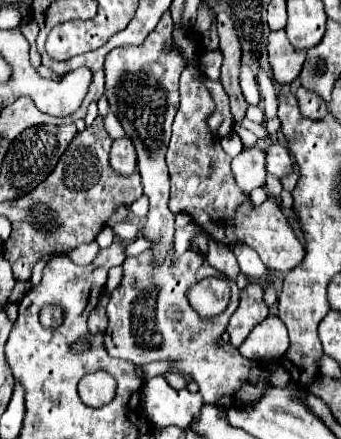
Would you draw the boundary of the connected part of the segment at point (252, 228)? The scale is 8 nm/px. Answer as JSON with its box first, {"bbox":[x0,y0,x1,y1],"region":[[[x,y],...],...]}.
{"bbox":[167,62,305,272],"region":[[[189,62],[189,66],[181,74],[181,106],[173,120],[173,136],[167,150],[169,208],[173,214],[189,214],[209,236],[213,236],[221,244],[247,244],[259,254],[269,270],[289,272],[293,266],[302,262],[305,248],[287,224],[287,218],[273,198],[267,198],[267,202],[263,202],[261,206],[253,206],[249,196],[239,192],[235,176],[231,172],[231,156],[225,154],[219,140],[207,126],[207,118],[215,112],[215,102],[209,90],[199,80],[201,74],[203,72],[197,62]]]}

